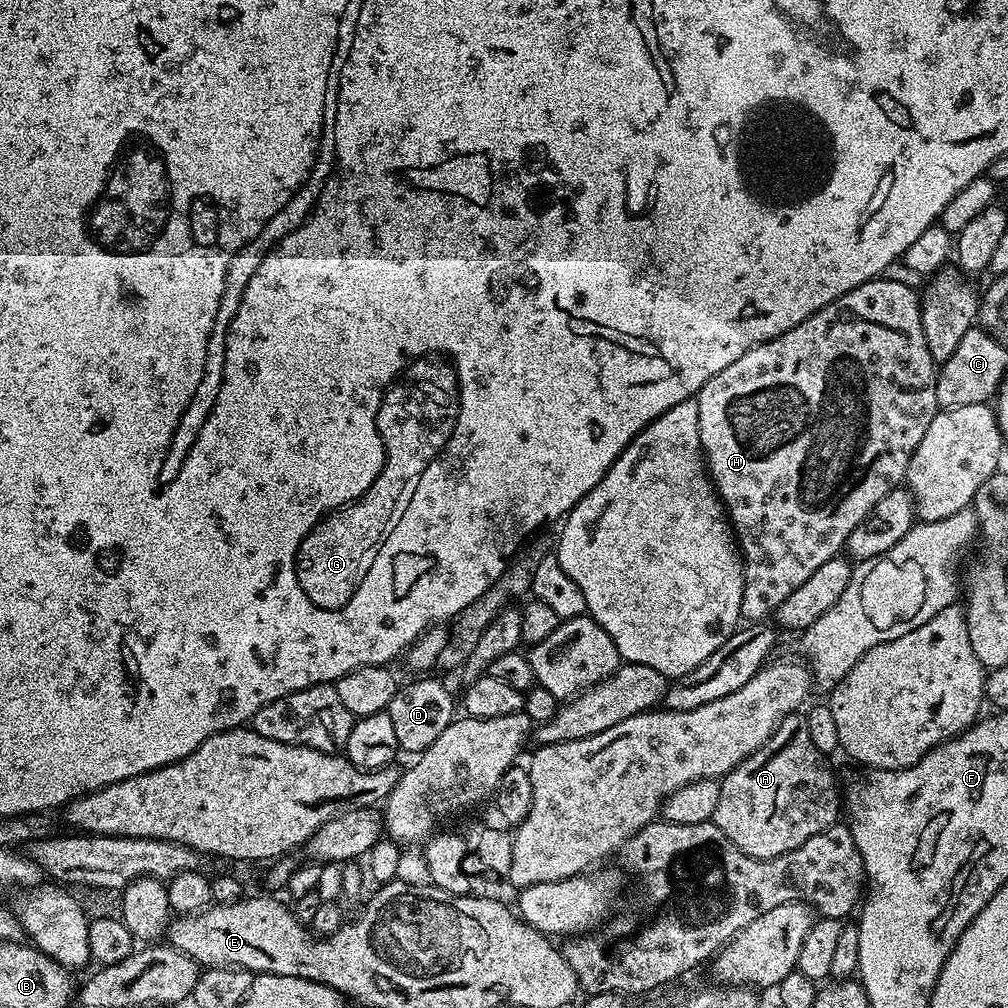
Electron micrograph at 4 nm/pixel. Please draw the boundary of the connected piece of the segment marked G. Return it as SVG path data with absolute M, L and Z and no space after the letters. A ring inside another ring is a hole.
M372 484L360 500L324 522L306 540L300 554L300 578L318 602L318 612L348 612L348 604L356 604L356 596L364 596L364 580L372 580L372 564L380 564L380 548L388 548L388 540L396 540L396 524L404 524L404 516L412 516L412 500L420 500L420 484Z

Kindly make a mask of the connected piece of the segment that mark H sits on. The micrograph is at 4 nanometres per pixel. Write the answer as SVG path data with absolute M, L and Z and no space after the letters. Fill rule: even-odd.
M877 278L868 280L862 286L842 294L842 298L830 302L822 310L810 314L810 318L806 318L806 322L798 322L798 326L794 326L794 330L786 330L786 334L768 340L764 344L756 344L750 350L746 350L746 354L742 354L742 358L738 358L738 362L730 362L730 366L726 366L726 370L714 374L714 378L710 378L710 382L706 382L706 386L700 388L695 401L698 406L698 430L702 438L708 475L711 476L713 484L716 485L716 492L725 506L729 520L732 522L732 531L736 533L736 542L740 554L744 558L744 585L742 586L742 610L740 615L745 621L767 621L778 610L778 606L782 606L782 602L786 602L786 598L790 598L790 594L794 594L794 590L798 590L798 586L802 586L802 582L806 582L806 578L810 578L810 574L814 574L814 570L818 570L818 566L822 566L822 562L830 562L830 558L841 555L842 549L847 545L850 538L850 530L854 530L854 526L858 526L858 522L862 522L862 518L866 518L866 514L870 514L870 510L874 510L874 506L878 506L878 502L882 498L886 498L886 494L890 494L890 490L899 488L905 483L904 475L910 466L910 458L914 454L914 450L918 450L918 442L922 442L926 429L930 427L930 422L936 417L938 411L936 402L937 371L936 361L930 358L930 350L926 350L926 334L922 334L922 314L920 313L920 296L917 289L904 286L899 282Z

